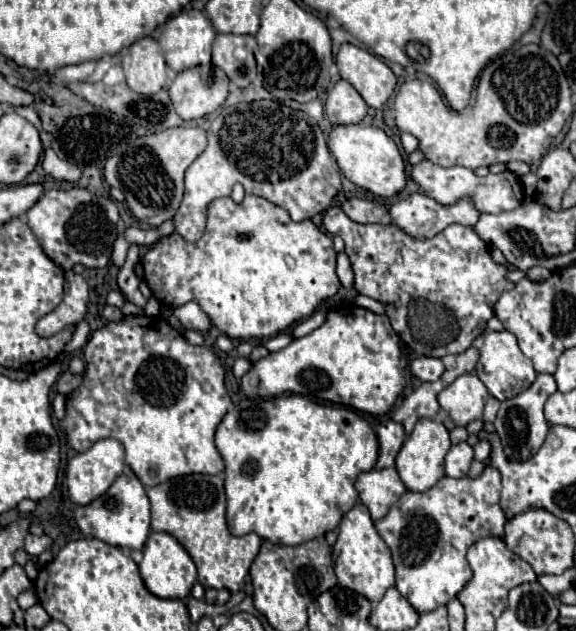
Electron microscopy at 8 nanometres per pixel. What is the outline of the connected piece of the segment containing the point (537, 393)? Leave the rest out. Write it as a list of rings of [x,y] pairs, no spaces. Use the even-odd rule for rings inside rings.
[[[538,373],[536,381],[524,393],[502,401],[500,411],[494,419],[494,427],[496,427],[496,433],[502,439],[504,453],[508,455],[510,461],[526,461],[542,447],[542,443],[548,435],[548,429],[550,429],[548,421],[544,419],[544,403],[554,391],[556,391],[554,377],[546,375],[546,373]]]

